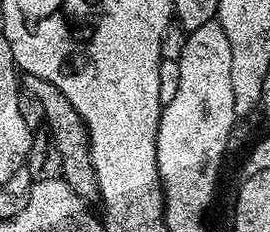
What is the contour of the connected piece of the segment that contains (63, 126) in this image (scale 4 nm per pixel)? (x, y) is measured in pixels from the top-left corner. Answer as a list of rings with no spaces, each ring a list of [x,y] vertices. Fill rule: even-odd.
[[[24,75],[21,80],[21,88],[26,95],[31,96],[35,102],[42,105],[46,131],[51,131],[50,143],[55,150],[60,152],[63,167],[62,180],[81,199],[88,202],[94,201],[99,195],[99,183],[91,165],[91,148],[87,145],[87,127],[83,124],[81,114],[77,114],[77,110],[73,110],[73,106],[69,102],[69,98],[65,98],[65,94],[61,94],[61,90],[57,90],[57,86],[53,86],[53,82],[45,82],[45,78]]]

